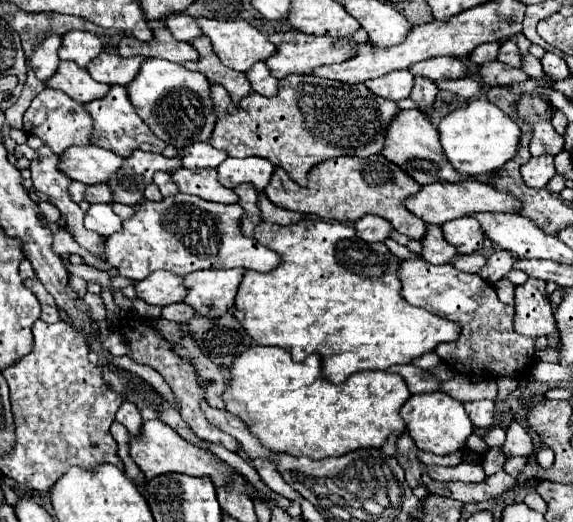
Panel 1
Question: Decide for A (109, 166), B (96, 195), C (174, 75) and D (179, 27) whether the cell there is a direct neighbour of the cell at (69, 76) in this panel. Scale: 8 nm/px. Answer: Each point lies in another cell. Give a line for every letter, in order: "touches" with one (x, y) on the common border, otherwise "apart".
A: apart
B: apart
C: apart
D: apart

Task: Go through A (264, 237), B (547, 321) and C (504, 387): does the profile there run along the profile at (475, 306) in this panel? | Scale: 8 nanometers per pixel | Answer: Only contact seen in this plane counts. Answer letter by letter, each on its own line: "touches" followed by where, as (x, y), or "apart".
A: touches (426, 309)
B: touches (518, 331)
C: touches (510, 378)

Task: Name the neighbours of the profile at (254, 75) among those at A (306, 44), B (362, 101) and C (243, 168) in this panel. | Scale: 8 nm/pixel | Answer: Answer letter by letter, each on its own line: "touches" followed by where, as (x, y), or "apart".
A: touches (269, 71)
B: touches (268, 96)
C: apart

